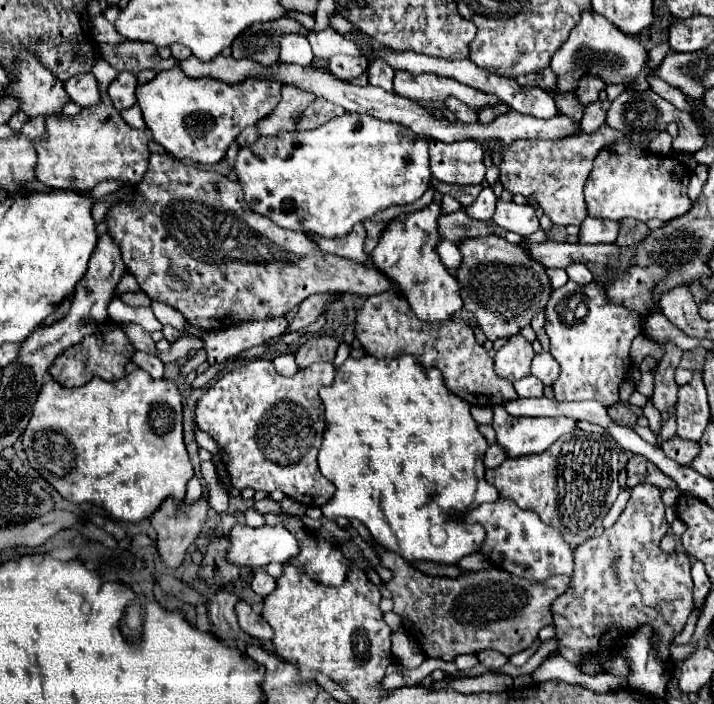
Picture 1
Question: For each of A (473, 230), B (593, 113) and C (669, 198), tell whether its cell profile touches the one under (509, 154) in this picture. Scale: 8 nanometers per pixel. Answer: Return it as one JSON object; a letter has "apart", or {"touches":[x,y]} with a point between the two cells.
{"A":"apart","B":{"touches":[592,133]},"C":{"touches":[593,163]}}

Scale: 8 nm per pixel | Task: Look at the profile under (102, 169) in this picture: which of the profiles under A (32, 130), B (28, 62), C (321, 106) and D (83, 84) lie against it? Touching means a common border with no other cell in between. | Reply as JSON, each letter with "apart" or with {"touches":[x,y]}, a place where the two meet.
{"A":{"touches":[46,131]},"B":{"touches":[53,115]},"C":"apart","D":{"touches":[95,103]}}

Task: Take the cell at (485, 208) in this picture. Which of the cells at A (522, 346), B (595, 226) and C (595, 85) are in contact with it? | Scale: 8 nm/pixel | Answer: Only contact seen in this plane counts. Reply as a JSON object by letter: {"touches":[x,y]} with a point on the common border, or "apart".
{"A":"apart","B":"apart","C":"apart"}

